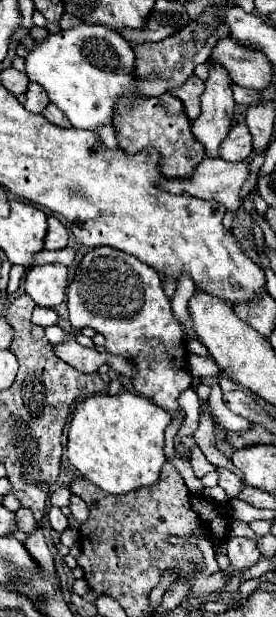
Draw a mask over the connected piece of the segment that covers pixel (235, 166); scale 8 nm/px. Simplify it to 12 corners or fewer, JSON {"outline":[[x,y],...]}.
{"outline":[[204,158],[192,180],[162,180],[168,192],[222,202],[232,214],[250,162]]}

